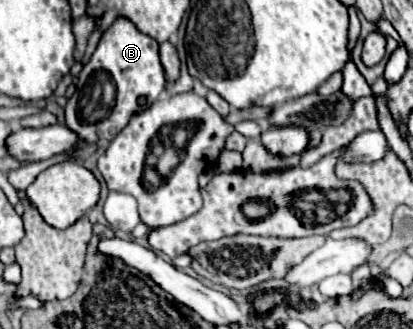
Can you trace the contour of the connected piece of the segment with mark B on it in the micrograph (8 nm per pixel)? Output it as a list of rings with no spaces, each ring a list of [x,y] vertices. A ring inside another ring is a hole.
[[[120,17],[102,35],[90,61],[82,67],[76,93],[74,97],[68,99],[64,107],[66,111],[64,125],[70,131],[74,131],[82,141],[88,143],[98,143],[104,139],[110,141],[114,139],[114,135],[118,135],[118,131],[122,131],[122,127],[126,127],[134,113],[144,111],[156,101],[164,85],[166,77],[158,55],[158,43],[152,37],[140,33],[134,27],[134,23]],[[106,85],[114,87],[112,101],[104,101]]]

